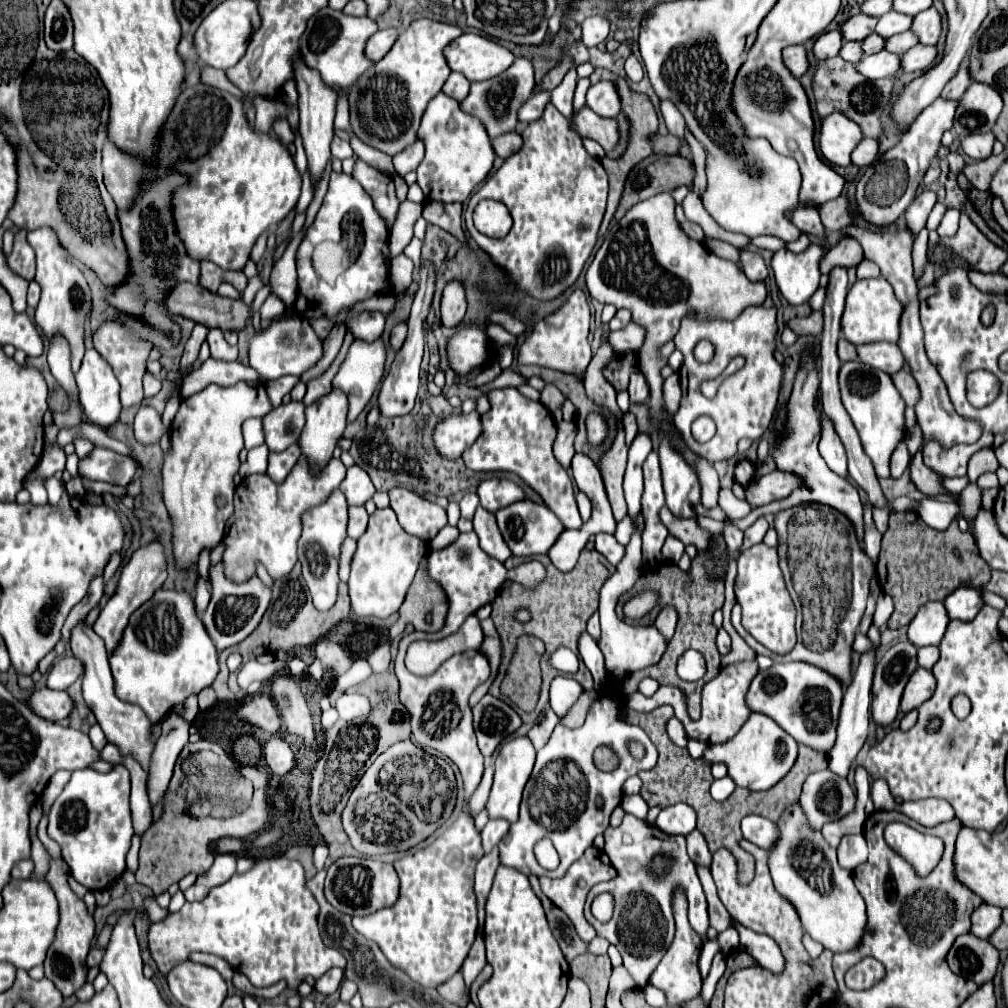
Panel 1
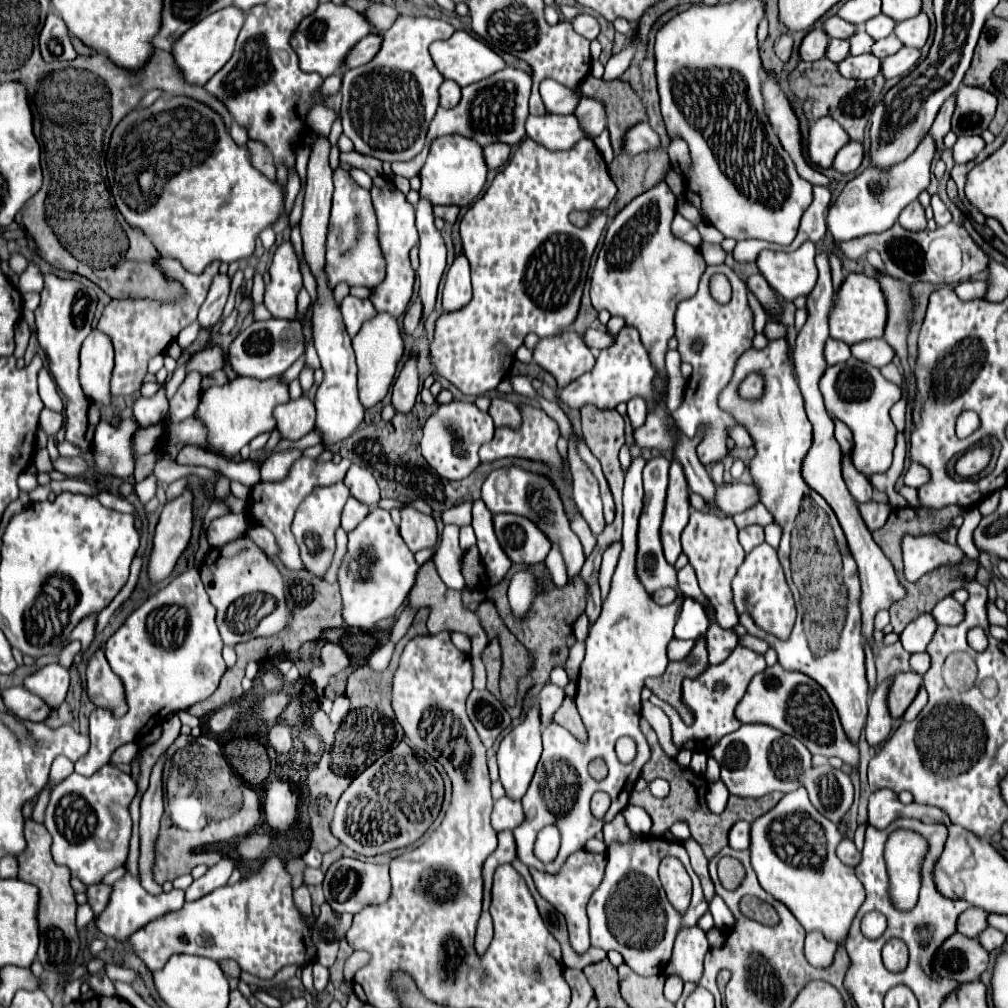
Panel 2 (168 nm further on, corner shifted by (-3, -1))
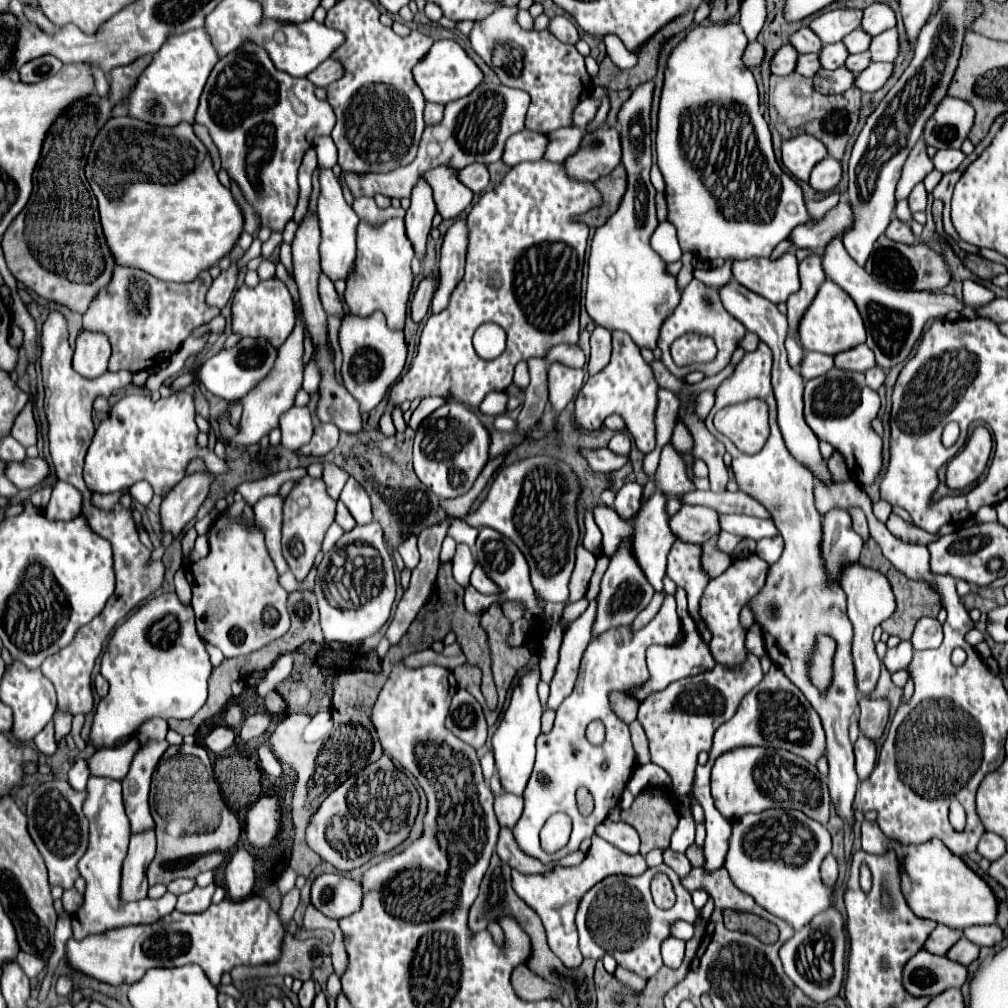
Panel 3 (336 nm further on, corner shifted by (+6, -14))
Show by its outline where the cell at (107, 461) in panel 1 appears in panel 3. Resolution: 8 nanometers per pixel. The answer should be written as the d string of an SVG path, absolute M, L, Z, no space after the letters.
M25 458L21 462L7 462L5 476L19 488L27 490L41 484L49 474L49 466L43 458Z

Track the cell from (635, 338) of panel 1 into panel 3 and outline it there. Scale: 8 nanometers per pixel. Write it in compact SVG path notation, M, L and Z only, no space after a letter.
M559 344L559 346L553 346L549 350L549 354L545 354L545 360L549 364L553 362L561 362L569 368L583 368L585 364L585 354L581 350L581 346L573 346L573 344Z

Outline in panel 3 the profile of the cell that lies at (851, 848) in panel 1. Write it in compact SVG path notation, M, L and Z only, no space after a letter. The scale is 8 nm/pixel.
M827 854L821 864L821 880L825 880L827 886L835 886L835 882L837 882L837 862L835 862L833 854Z

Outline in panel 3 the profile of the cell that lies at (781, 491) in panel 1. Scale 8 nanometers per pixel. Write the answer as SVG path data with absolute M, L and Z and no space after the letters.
M681 506L675 516L669 518L669 528L681 542L691 542L691 544L703 544L709 540L713 534L719 532L719 514L711 508L705 506Z

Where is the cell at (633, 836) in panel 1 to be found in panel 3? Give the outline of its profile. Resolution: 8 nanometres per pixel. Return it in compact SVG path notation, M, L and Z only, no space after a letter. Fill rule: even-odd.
M665 864L657 868L647 868L641 876L631 878L631 876L609 876L595 884L579 902L577 910L577 930L579 930L579 948L585 958L595 958L599 960L603 954L613 954L619 966L625 966L645 980L649 980L661 966L661 942L669 938L669 928L675 920L687 920L695 922L697 918L697 908L691 902L691 894L681 886L679 876ZM663 872L669 876L675 888L675 906L669 910L661 910L653 904L651 892L649 892L649 882L651 878Z

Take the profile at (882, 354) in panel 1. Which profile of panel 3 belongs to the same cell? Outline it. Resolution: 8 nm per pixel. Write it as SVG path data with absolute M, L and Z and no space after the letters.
M861 344L861 346L855 346L853 350L845 350L841 354L835 354L833 358L835 358L835 366L841 370L863 372L863 370L869 370L875 366L873 352L867 348L867 344Z

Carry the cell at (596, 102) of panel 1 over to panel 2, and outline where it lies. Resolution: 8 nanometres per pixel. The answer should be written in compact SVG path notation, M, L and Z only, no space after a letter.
M584 95L574 113L590 139L598 137L598 133L602 133L606 129L606 109L604 109L602 101L592 101L592 97Z

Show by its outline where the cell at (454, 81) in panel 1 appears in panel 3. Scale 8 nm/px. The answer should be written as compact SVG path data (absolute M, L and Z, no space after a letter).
M425 104L425 122L427 124L437 124L443 118L443 106L441 104Z

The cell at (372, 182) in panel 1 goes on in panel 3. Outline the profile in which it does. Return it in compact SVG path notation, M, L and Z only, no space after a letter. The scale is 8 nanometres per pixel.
M401 218L387 220L381 228L373 228L365 222L357 228L357 258L353 270L347 278L347 288L343 302L351 314L369 316L375 310L381 310L387 316L391 330L403 330L407 320L407 302L413 288L413 246L405 234L405 224Z

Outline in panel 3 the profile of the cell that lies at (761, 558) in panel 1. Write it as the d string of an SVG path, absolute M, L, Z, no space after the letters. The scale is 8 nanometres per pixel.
M749 554L745 558L735 558L733 564L719 578L713 578L709 582L705 594L701 596L701 618L711 632L709 652L725 668L739 668L747 660L749 650L745 648L745 630L739 622L739 612L765 586L767 570L769 564L755 554L753 556Z

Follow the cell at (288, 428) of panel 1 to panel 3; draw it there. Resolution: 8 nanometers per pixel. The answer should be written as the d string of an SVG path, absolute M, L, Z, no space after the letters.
M293 406L281 416L281 444L289 450L299 450L313 436L313 420L309 408Z

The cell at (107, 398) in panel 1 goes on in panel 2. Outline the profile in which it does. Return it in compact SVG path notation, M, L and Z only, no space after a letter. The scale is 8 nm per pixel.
M94 329L80 351L80 385L92 401L102 407L112 405L110 379L114 369L114 349L110 339Z

